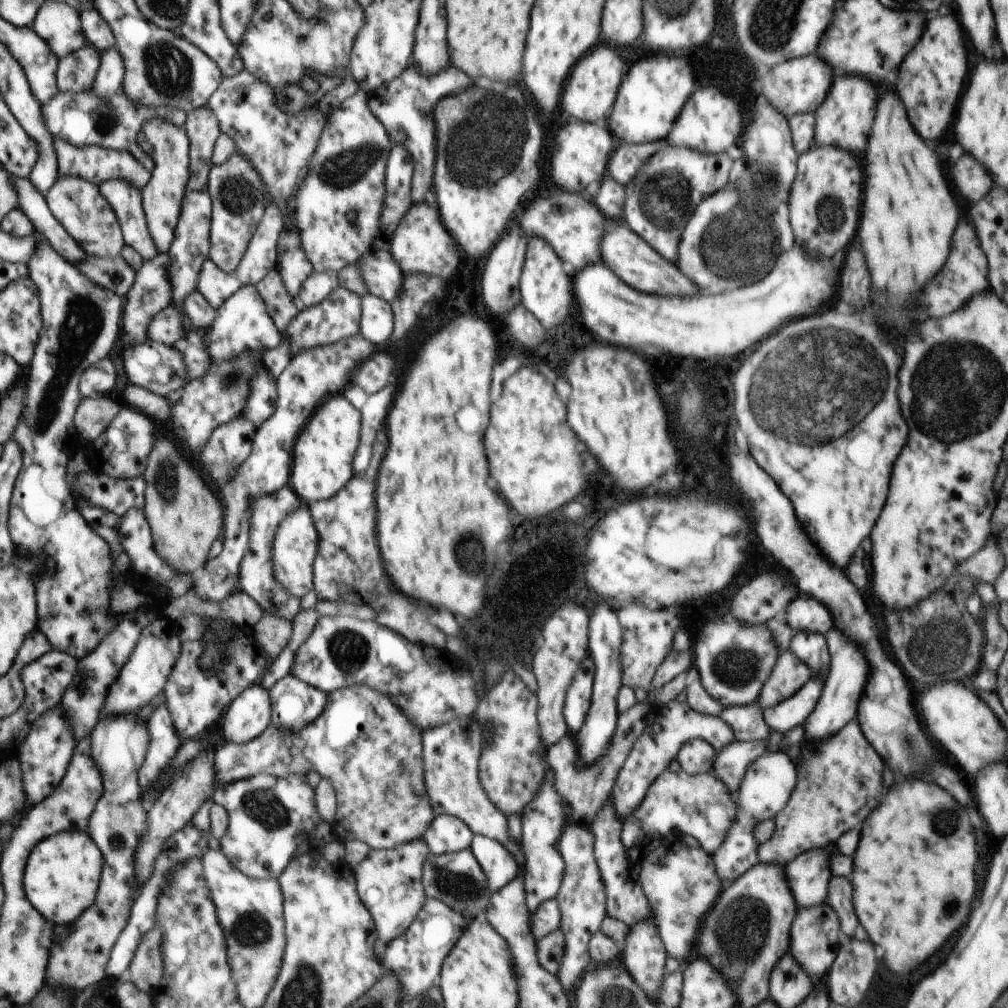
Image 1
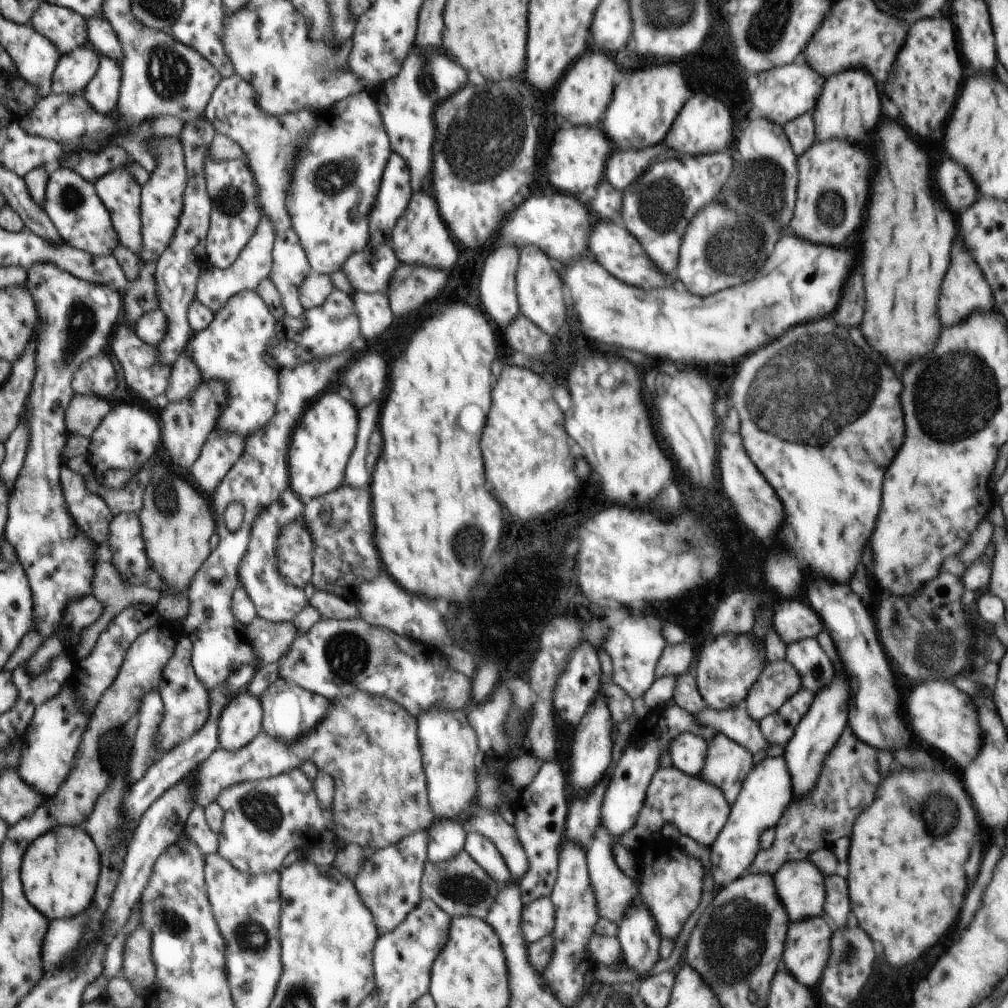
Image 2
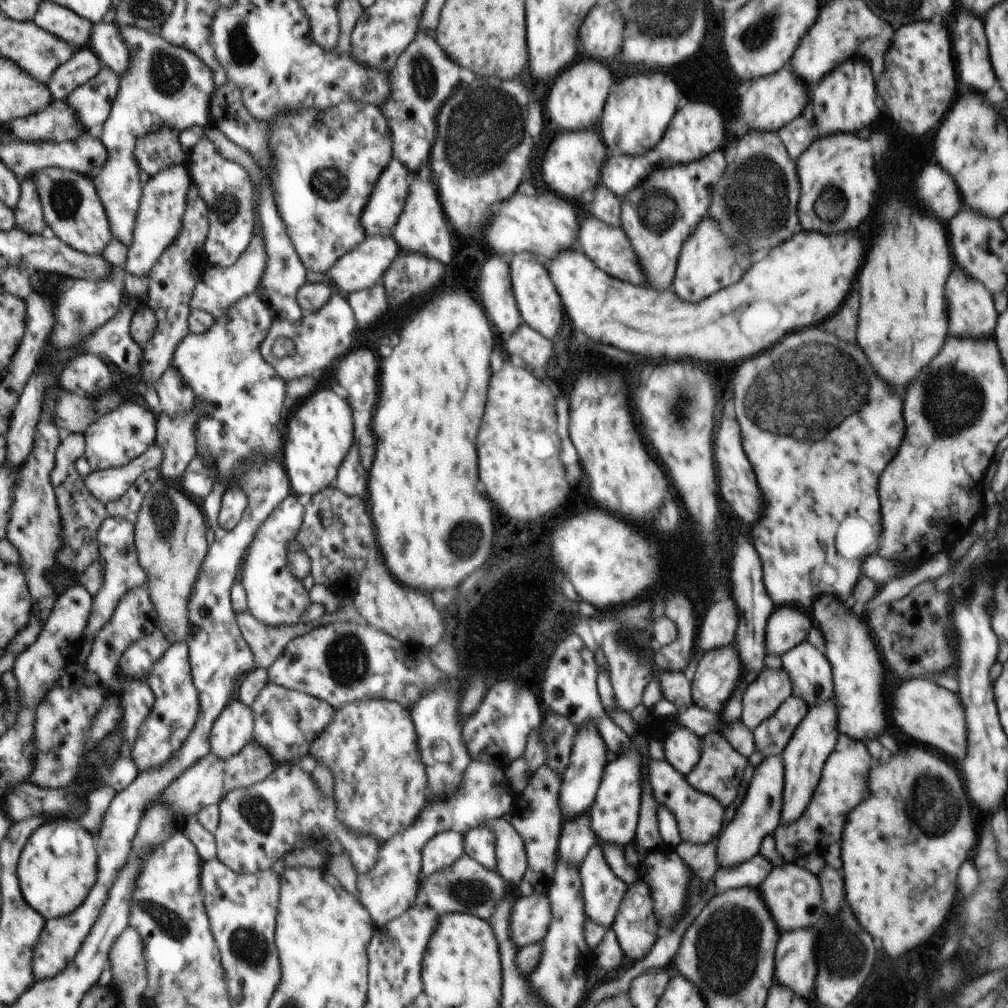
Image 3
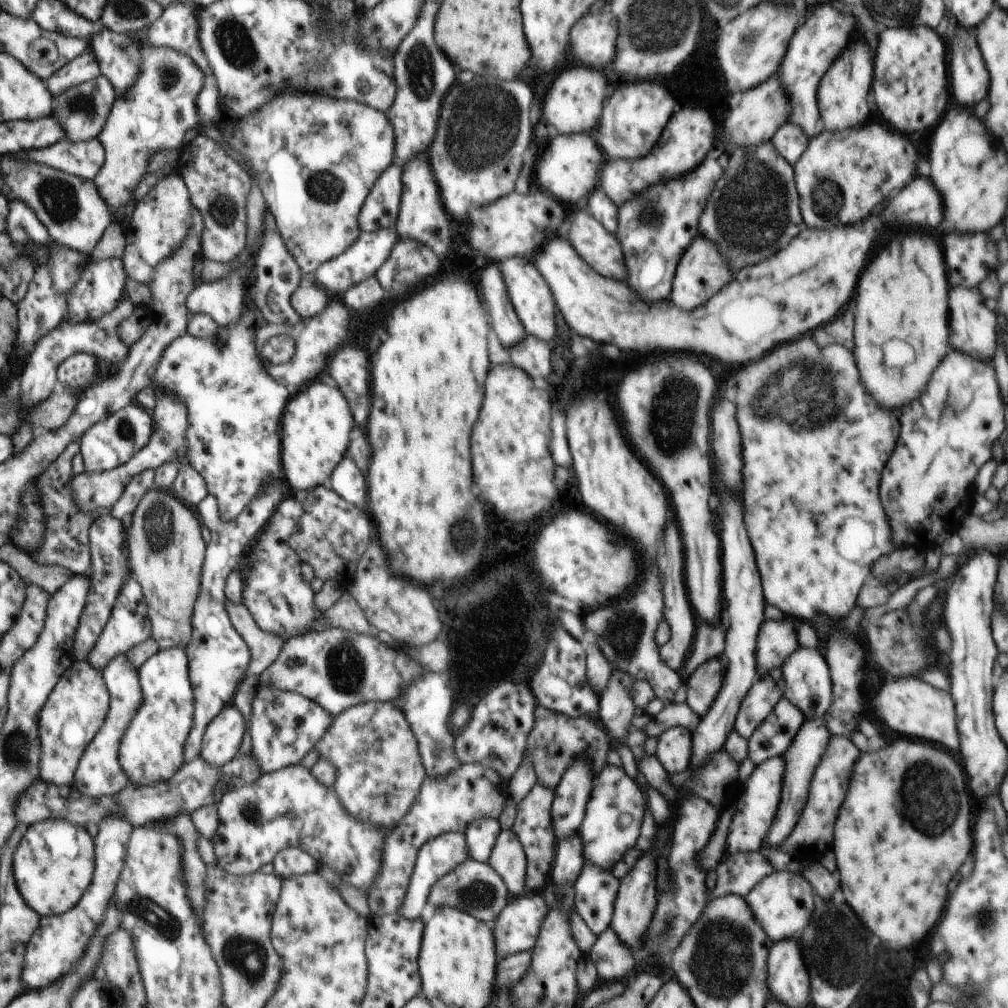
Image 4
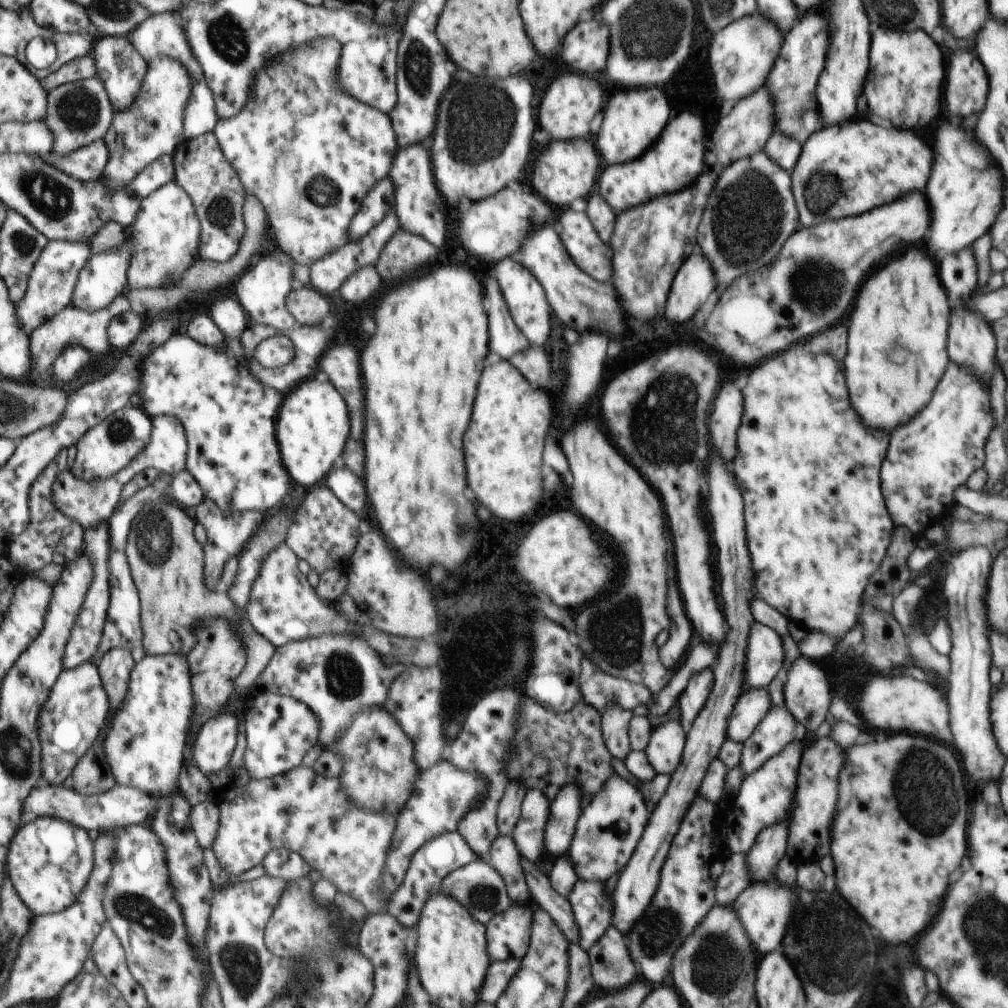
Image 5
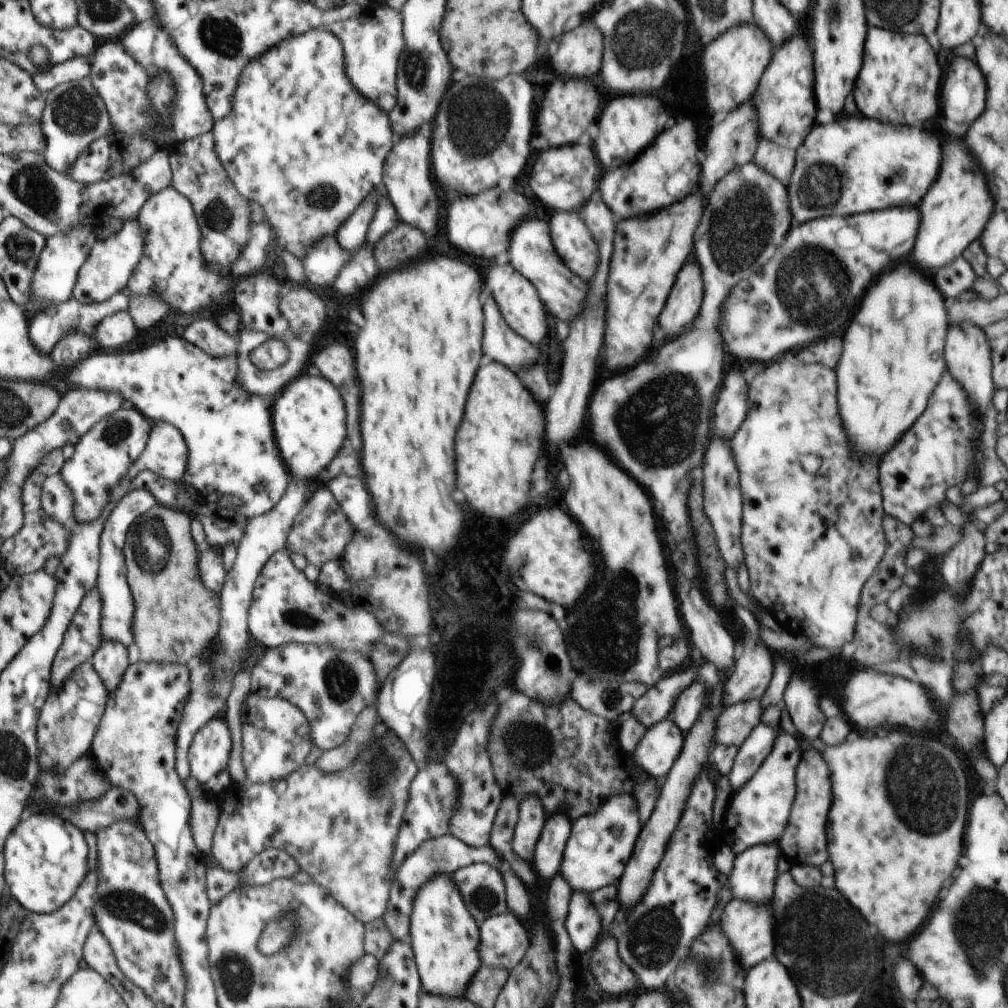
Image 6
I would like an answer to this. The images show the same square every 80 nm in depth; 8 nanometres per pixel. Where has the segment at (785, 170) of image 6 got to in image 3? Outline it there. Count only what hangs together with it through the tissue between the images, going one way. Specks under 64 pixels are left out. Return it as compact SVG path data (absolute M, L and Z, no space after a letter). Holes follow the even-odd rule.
M800 115L778 130L778 136L782 139L788 154L797 161L800 155L814 142L818 132L813 123L804 115Z

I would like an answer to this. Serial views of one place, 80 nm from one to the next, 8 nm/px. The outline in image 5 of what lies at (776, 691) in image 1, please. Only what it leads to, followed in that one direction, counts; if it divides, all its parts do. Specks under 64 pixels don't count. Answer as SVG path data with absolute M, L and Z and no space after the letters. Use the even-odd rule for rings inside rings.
M756 688L744 692L730 716L728 738L736 742L746 742L754 734L756 726L760 724L760 720L766 716L768 710L770 710L768 688Z

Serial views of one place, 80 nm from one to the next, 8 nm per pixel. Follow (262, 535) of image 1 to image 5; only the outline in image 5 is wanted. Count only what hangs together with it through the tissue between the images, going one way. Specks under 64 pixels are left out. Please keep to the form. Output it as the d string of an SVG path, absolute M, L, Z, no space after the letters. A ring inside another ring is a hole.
M284 542L274 547L264 558L252 583L251 597L245 612L251 625L276 647L288 641L297 641L308 636L324 633L342 633L361 636L361 630L350 624L335 606L325 603L307 576L299 569L299 558Z

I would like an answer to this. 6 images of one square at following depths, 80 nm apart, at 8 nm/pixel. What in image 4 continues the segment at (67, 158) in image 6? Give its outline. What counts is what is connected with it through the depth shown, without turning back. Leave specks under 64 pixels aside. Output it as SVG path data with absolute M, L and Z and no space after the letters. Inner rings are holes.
M104 75L97 76L92 80L83 82L81 85L70 87L60 96L54 98L54 115L65 128L66 137L71 141L96 139L106 124L110 109L117 99L113 84Z

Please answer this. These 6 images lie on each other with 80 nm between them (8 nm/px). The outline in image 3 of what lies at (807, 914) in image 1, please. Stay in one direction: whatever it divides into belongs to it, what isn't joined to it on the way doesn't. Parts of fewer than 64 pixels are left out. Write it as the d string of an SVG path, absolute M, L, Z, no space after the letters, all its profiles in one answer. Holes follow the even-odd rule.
M817 925L784 931L776 947L775 982L792 988L806 999L817 976L814 946L820 934Z

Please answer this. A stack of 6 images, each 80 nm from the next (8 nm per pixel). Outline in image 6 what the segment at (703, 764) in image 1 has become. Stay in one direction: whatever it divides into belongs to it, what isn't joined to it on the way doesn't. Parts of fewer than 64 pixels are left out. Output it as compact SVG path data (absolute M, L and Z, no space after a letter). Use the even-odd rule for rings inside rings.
M671 716L646 730L636 750L631 753L632 763L650 776L664 778L682 750L682 732L674 726Z

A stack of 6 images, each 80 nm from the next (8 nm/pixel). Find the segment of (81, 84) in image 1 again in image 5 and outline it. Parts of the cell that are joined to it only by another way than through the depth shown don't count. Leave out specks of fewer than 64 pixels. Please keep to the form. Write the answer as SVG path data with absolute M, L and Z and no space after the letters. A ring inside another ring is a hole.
M88 54L63 64L57 71L48 71L40 82L47 92L50 92L60 85L89 79L96 74L95 60L92 54Z

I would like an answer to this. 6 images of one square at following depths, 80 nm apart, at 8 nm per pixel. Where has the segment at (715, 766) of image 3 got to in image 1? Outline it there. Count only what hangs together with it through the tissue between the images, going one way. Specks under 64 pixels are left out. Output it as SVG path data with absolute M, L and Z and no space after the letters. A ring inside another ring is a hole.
M768 739L761 741L738 741L732 742L717 752L712 771L722 782L727 784L732 798L736 800L739 784L744 778L747 766L755 758L766 753Z

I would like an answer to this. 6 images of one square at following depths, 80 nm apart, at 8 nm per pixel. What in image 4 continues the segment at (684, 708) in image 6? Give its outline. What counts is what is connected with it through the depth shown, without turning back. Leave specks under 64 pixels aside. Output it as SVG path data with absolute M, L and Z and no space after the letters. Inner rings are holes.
M712 658L702 666L698 666L686 684L688 706L703 717L716 700L722 680L724 680L724 666L718 658Z

